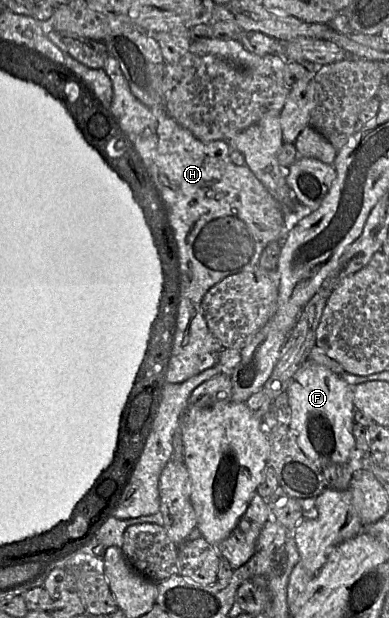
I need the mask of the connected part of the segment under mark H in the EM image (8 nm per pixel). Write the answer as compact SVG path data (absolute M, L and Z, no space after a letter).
M108 54L105 60L103 69L111 79L113 86L113 100L111 104L112 113L118 118L123 129L126 130L129 137L135 144L138 152L140 153L148 171L152 175L157 187L160 189L164 200L167 203L170 222L174 230L175 238L178 243L180 253L180 269L182 274L182 287L181 296L178 309L177 329L174 341L174 348L170 358L168 371L166 374L166 382L168 383L181 383L194 375L197 375L205 369L211 368L218 364L219 354L224 348L220 341L213 335L208 328L204 313L201 306L201 301L206 292L215 284L224 278L237 274L240 272L252 270L259 266L260 256L265 247L273 241L282 241L290 227L290 220L287 215L282 211L278 202L270 195L264 185L256 178L252 171L246 166L236 166L232 163L229 157L230 144L224 140L214 140L204 142L193 135L191 131L179 125L173 118L171 118L165 108L151 108L143 104L131 91L128 82L123 75L121 68L116 59Z

